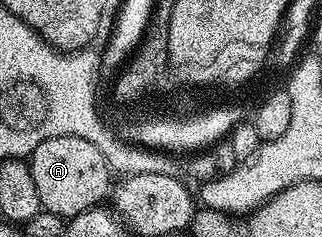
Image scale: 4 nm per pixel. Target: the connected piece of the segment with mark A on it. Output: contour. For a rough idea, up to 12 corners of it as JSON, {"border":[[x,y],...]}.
{"border":[[65,134],[31,151],[40,209],[64,218],[113,188],[93,142]]}

